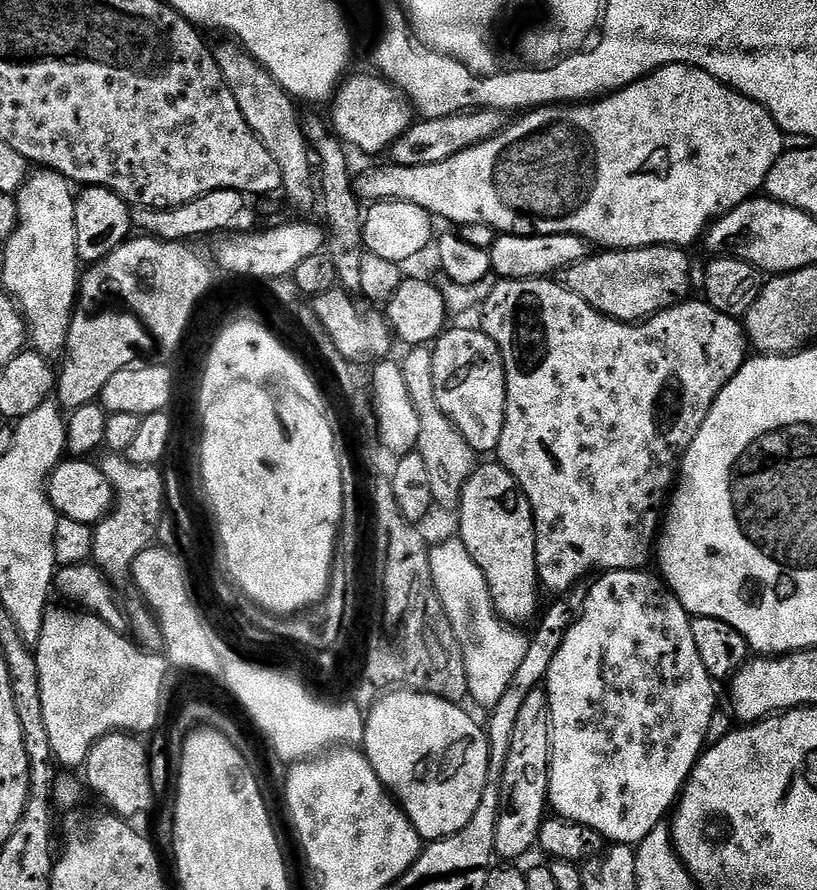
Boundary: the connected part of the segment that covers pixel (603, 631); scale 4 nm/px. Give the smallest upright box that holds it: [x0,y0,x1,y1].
[546,570,718,845]

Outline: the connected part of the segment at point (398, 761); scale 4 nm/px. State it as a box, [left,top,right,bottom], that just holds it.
[362,692,488,841]

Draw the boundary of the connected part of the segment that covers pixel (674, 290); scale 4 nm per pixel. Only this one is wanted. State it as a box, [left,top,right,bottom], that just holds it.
[558,244,693,324]

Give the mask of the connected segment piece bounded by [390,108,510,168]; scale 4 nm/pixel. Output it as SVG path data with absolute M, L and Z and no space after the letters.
M478 108L470 112L459 112L442 118L417 119L403 134L392 143L390 149L391 163L398 166L434 166L438 162L446 162L446 158L454 158L454 154L462 154L462 150L470 150L470 146L478 146L490 138L494 138L507 128L509 117L493 108Z

